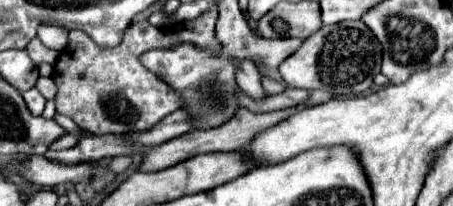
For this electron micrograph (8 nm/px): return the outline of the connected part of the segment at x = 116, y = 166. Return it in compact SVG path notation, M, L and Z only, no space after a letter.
M115 156L109 162L109 170L115 172L115 174L119 174L119 172L125 172L129 168L129 164L131 164L131 158L129 156Z

